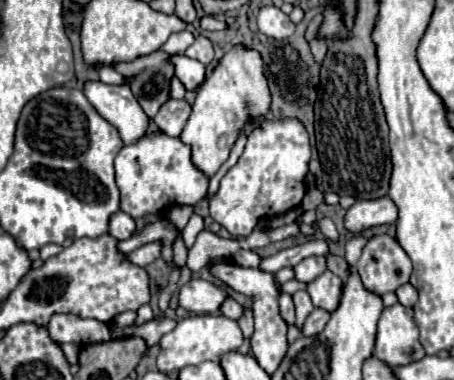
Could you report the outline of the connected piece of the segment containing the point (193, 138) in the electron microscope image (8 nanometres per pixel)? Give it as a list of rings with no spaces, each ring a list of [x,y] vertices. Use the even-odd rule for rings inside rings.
[[[234,47],[206,77],[204,85],[200,85],[192,105],[192,115],[180,133],[180,139],[192,149],[192,163],[206,177],[214,177],[220,165],[228,159],[238,131],[244,129],[248,119],[264,117],[268,109],[270,91],[262,69],[262,57],[254,49]]]

